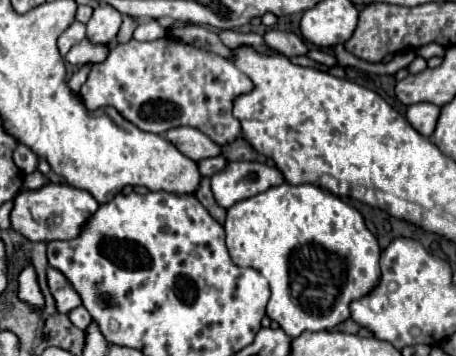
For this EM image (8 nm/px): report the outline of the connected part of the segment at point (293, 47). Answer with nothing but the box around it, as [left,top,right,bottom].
[264,31,308,57]

